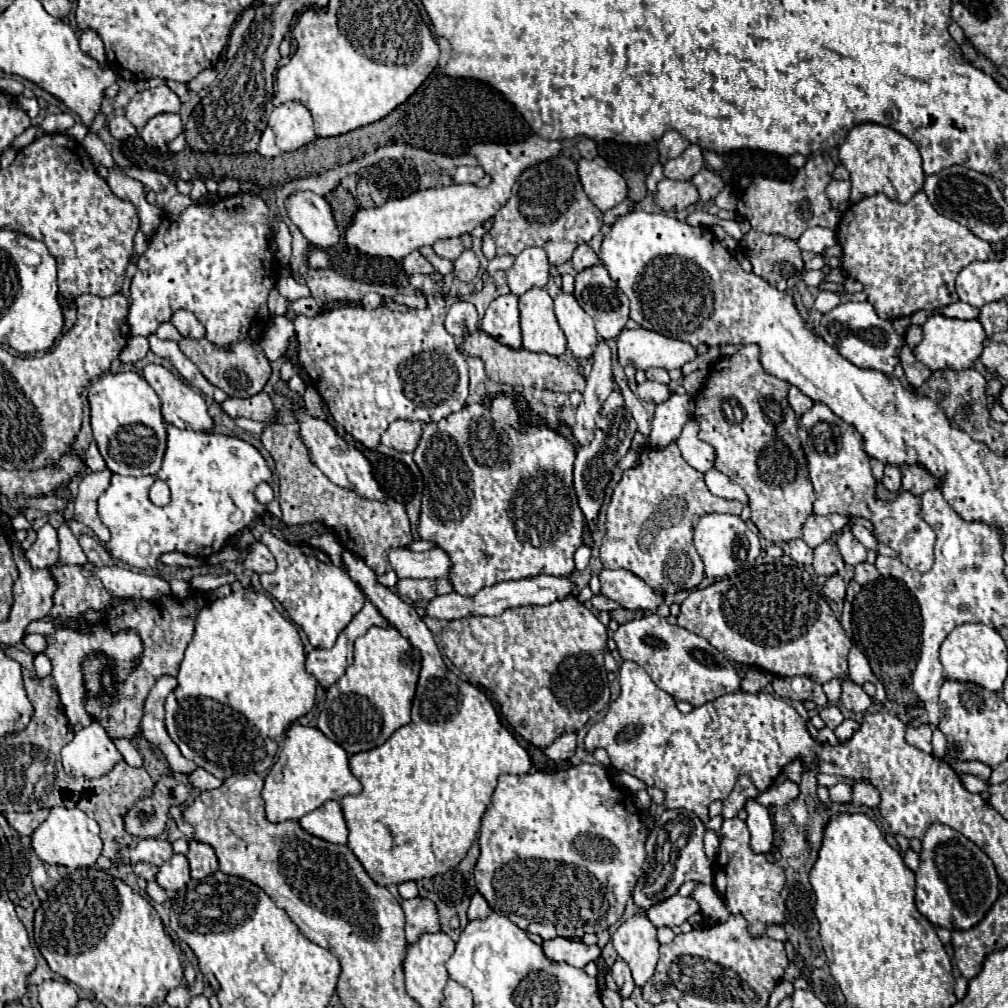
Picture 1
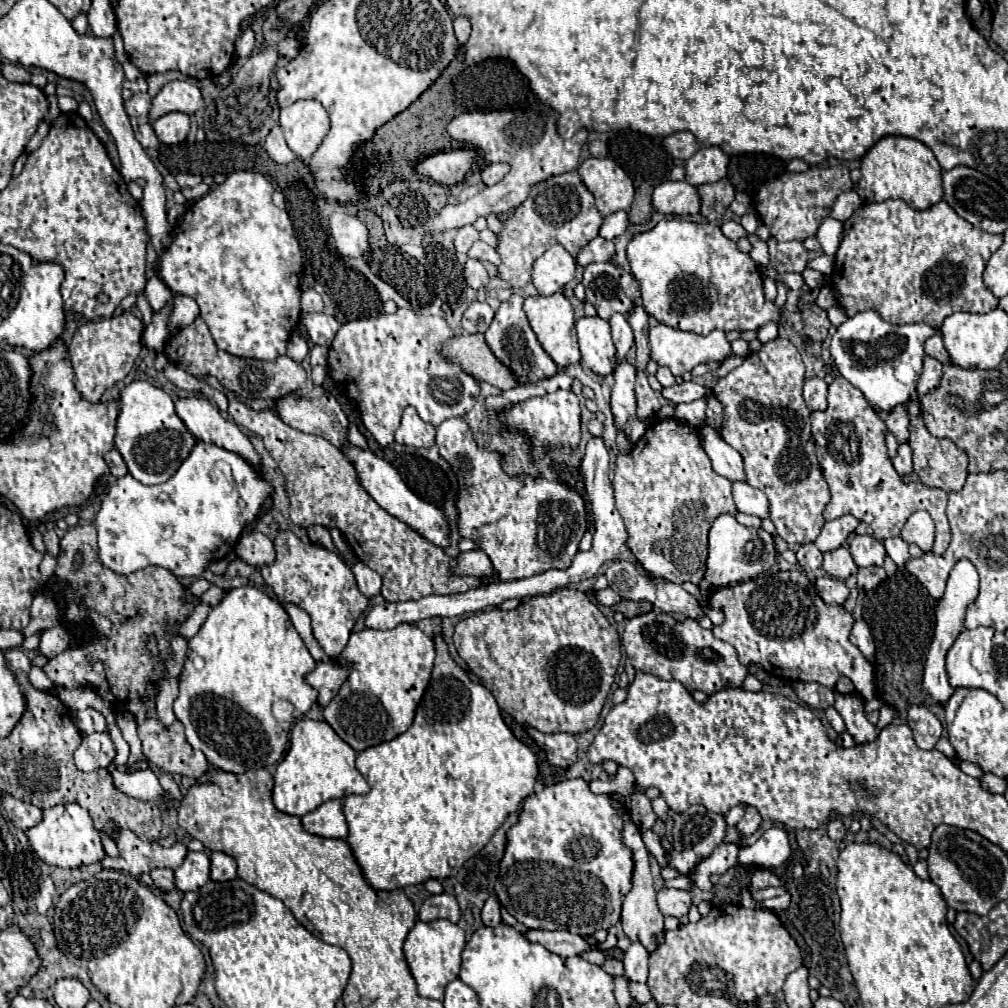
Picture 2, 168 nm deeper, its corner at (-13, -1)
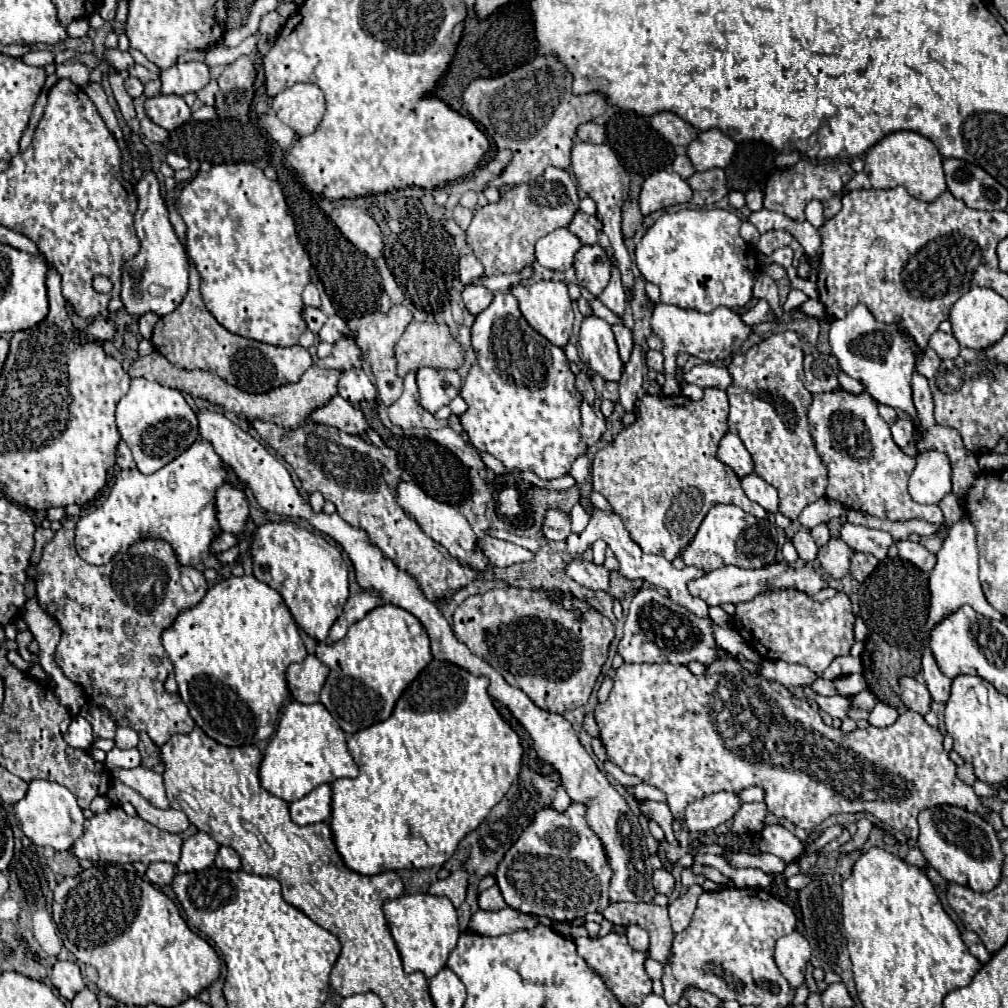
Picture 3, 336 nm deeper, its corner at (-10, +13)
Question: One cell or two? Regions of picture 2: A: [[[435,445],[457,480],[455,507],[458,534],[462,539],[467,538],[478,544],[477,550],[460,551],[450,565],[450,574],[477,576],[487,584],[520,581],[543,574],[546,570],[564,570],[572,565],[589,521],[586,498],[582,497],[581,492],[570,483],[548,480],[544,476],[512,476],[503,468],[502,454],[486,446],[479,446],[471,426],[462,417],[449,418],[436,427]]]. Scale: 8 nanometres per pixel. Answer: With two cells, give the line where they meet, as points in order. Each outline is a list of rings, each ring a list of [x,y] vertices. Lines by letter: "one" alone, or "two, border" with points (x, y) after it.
A: two, border (478, 549), (491, 563), (491, 572), (485, 574), (482, 578)

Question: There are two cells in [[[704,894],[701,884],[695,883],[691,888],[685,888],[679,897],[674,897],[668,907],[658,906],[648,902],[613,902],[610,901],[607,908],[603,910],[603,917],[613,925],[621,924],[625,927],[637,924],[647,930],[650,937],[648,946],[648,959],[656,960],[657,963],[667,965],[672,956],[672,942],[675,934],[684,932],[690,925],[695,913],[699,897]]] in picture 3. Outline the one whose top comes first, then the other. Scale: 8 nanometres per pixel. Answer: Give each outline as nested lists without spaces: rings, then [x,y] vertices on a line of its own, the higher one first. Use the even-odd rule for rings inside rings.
[[[695,883],[691,888],[685,888],[679,897],[674,897],[668,903],[668,915],[673,933],[680,934],[688,928],[702,894],[704,889],[701,884]]]
[[[613,902],[603,910],[603,917],[613,925],[625,927],[637,924],[647,930],[650,937],[648,959],[667,965],[672,956],[673,933],[668,907],[648,902]]]

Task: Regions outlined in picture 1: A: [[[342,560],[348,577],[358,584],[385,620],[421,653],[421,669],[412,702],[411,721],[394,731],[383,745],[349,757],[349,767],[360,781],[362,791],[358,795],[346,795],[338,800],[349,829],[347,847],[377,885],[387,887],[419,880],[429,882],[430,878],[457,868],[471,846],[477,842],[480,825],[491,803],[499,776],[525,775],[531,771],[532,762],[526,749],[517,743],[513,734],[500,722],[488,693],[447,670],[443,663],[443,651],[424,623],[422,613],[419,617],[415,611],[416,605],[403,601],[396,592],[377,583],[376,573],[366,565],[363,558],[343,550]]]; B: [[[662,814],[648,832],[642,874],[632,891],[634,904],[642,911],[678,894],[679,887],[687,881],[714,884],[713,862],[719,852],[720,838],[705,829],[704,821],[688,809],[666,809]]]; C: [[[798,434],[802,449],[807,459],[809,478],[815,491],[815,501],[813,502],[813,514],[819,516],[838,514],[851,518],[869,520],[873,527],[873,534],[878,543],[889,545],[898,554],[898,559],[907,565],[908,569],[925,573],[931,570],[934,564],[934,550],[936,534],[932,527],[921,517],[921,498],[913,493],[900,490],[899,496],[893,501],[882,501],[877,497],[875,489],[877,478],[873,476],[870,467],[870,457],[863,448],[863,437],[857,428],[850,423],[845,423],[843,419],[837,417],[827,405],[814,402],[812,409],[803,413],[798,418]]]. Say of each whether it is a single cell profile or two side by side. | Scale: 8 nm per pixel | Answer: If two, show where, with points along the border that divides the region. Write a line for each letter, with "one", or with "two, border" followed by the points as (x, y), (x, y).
A: one
B: two, border (707, 830), (703, 836), (703, 852), (712, 862)
C: one

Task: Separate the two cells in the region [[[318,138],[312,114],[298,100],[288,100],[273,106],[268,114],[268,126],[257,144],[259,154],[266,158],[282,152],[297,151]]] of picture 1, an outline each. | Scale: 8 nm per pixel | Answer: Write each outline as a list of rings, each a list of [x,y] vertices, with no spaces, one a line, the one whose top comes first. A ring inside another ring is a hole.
[[[298,100],[273,106],[268,114],[268,126],[275,133],[276,145],[282,152],[297,151],[318,138],[311,112]]]
[[[267,126],[261,134],[256,151],[266,158],[277,157],[282,153],[281,149],[276,145],[276,136],[272,129],[270,129],[270,126]]]

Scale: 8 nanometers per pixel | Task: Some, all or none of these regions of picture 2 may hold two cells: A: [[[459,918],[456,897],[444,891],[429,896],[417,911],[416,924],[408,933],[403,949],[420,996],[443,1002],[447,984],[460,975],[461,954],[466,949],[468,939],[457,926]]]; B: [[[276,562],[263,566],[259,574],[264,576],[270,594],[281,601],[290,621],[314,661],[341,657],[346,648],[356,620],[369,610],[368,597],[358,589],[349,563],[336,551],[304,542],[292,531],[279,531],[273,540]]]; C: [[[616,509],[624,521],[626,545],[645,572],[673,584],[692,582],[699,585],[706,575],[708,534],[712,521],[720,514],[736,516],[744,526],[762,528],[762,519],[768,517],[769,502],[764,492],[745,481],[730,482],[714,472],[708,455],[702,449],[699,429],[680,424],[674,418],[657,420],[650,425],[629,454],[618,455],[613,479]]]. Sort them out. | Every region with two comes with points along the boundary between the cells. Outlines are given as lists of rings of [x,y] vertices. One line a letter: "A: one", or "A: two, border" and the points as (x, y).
A: two, border (417, 919), (428, 922), (443, 918), (456, 923)
B: two, border (281, 601), (291, 601), (309, 615), (313, 637), (329, 657)
C: two, border (732, 483), (731, 493), (735, 507), (739, 511), (757, 515), (761, 519)

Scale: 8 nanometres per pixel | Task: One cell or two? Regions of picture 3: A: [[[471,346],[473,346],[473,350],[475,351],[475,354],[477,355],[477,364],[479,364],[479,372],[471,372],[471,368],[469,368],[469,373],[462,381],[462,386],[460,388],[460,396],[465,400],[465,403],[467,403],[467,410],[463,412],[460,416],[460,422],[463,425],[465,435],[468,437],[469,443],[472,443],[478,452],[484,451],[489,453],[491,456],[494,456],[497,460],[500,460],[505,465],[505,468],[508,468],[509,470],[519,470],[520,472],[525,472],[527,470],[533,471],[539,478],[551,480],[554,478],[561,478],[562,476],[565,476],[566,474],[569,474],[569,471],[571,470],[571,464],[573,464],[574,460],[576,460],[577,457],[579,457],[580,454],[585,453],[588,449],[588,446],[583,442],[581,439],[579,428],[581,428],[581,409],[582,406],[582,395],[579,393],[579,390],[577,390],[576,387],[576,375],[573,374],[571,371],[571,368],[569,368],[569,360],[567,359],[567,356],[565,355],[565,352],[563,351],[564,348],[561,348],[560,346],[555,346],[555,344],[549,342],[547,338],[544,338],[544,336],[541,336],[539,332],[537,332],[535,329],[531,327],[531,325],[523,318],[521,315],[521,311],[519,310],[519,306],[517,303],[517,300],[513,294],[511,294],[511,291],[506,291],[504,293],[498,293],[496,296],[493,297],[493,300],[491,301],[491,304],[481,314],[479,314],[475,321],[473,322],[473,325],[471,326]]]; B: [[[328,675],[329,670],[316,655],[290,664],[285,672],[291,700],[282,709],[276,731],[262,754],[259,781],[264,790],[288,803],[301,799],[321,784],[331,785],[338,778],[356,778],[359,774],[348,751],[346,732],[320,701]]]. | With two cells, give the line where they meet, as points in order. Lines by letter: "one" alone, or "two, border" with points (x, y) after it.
A: one
B: two, border (291, 700), (293, 699), (301, 703), (320, 701)

